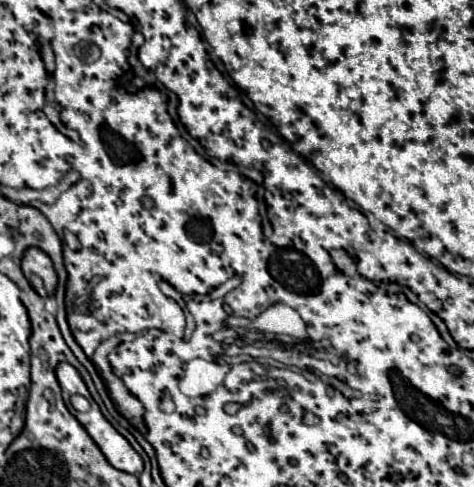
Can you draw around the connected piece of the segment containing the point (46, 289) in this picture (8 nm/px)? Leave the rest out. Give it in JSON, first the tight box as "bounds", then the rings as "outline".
{"bounds":[21,248,57,296],"outline":[[[27,248],[21,258],[21,270],[31,286],[41,296],[53,296],[57,286],[57,274],[53,270],[51,258],[39,248]]]}

